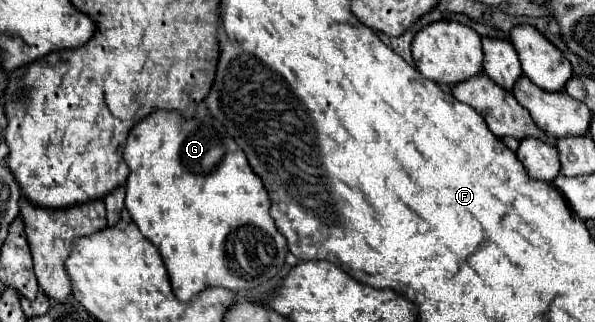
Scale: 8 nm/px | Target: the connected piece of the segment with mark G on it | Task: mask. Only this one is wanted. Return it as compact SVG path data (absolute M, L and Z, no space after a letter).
M154 111L132 129L124 159L130 167L126 209L140 233L158 247L178 301L190 301L206 287L224 287L236 293L266 289L282 271L288 247L270 217L270 197L262 179L248 165L244 151L220 121L204 117L200 123L198 119L184 119L178 111Z

